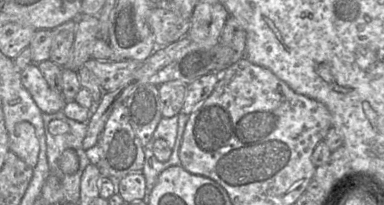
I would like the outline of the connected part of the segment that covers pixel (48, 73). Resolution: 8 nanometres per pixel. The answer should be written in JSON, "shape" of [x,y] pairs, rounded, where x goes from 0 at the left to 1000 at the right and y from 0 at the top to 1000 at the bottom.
{"shape":[[[130,293],[91,312],[138,439],[159,459],[174,498],[195,488],[201,454],[214,434],[198,346],[159,327]]]}

